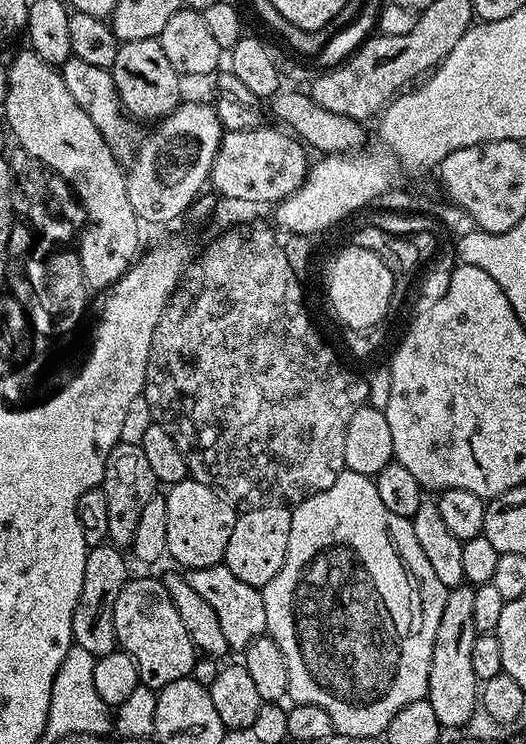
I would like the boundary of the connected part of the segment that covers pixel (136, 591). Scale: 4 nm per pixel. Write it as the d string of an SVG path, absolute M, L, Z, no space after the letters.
M140 576L122 586L118 602L114 602L114 630L117 645L134 658L140 683L147 688L159 690L170 686L170 682L191 677L198 653L190 634L186 634L186 626L182 626L182 617L174 610L174 602L170 602L163 579Z

